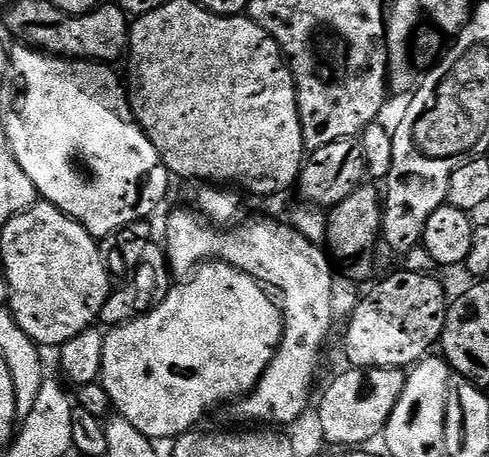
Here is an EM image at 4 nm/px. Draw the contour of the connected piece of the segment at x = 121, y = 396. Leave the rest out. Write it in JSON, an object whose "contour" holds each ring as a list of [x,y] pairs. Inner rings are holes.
{"contour":[[[209,261],[201,263],[185,279],[188,280],[185,283],[178,284],[177,287],[176,284],[169,286],[167,297],[162,302],[157,303],[152,310],[146,312],[145,315],[140,315],[134,321],[124,323],[120,327],[111,328],[104,337],[102,369],[98,381],[106,389],[112,407],[118,414],[126,417],[126,421],[130,421],[130,425],[134,425],[134,429],[138,429],[146,438],[153,441],[161,441],[160,439],[175,440],[177,437],[186,434],[187,431],[193,430],[199,424],[196,422],[203,417],[204,411],[218,406],[219,403],[229,402],[228,404],[231,404],[247,395],[249,391],[254,390],[262,377],[262,373],[266,373],[266,369],[282,341],[282,333],[284,332],[284,312],[281,311],[279,302],[265,290],[257,279],[250,277],[242,269],[238,269],[229,263]]]}

